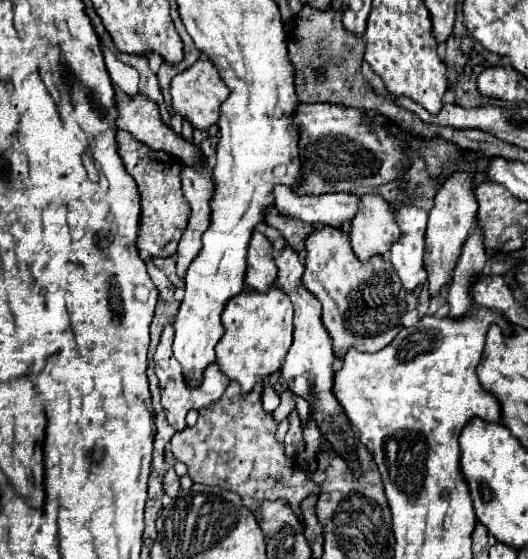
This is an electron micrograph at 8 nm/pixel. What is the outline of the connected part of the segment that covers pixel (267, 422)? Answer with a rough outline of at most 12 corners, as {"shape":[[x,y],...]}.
{"shape":[[231,380],[173,434],[193,482],[237,492],[253,514],[319,496],[275,440],[261,382]]}

